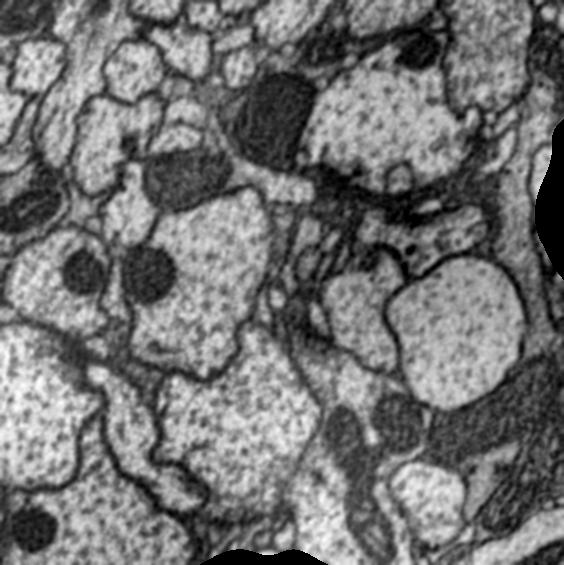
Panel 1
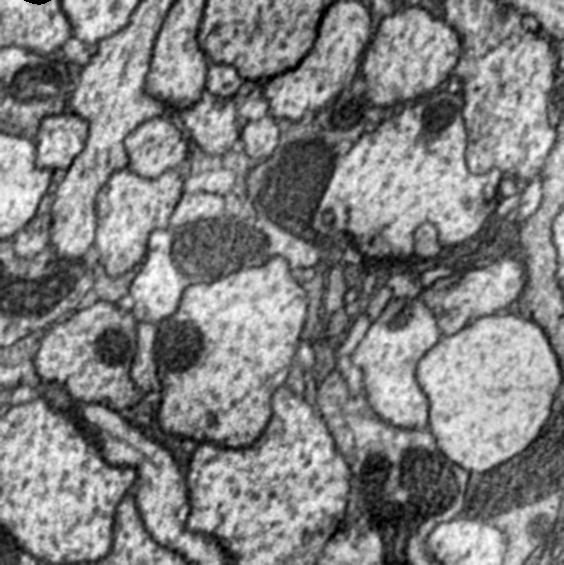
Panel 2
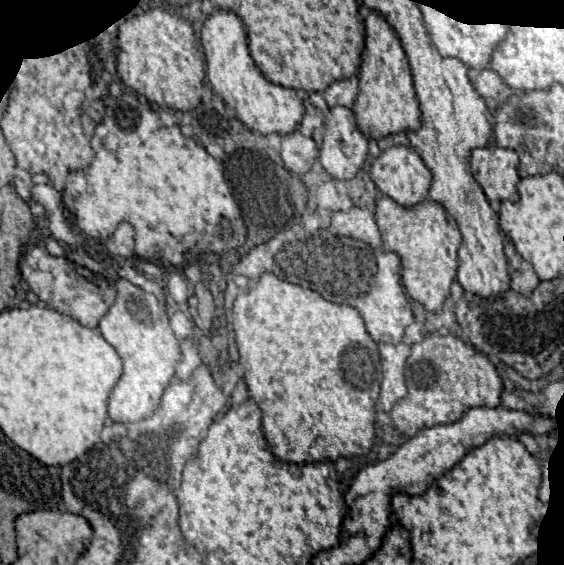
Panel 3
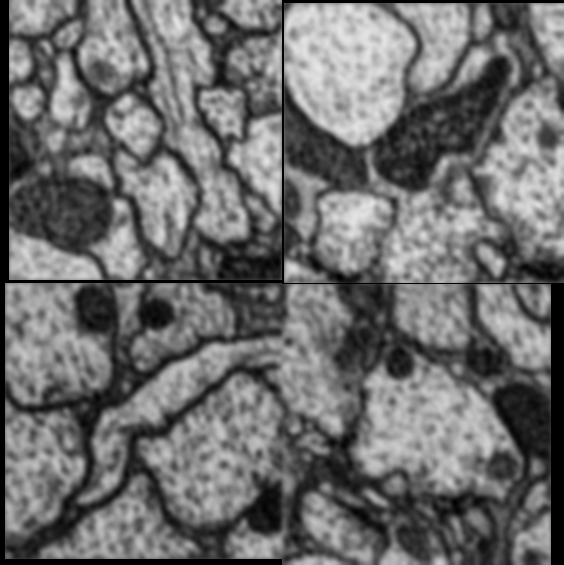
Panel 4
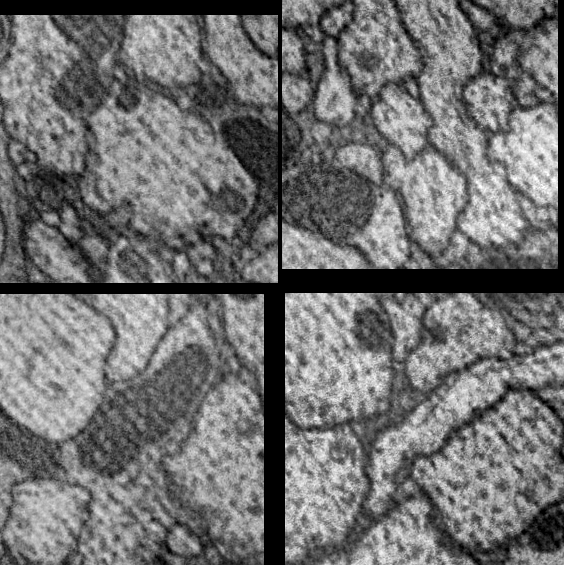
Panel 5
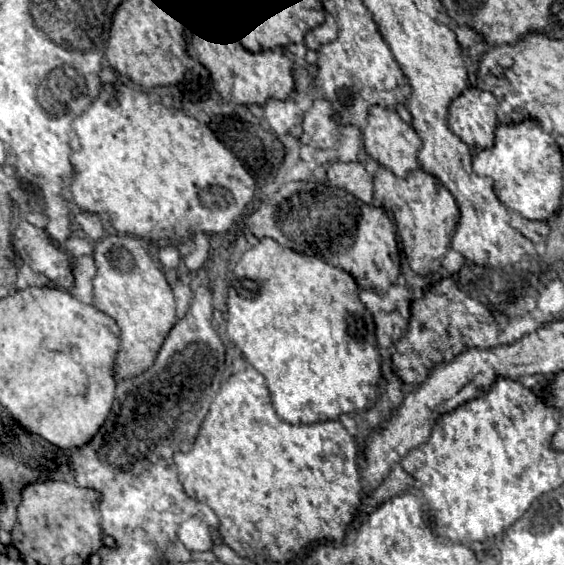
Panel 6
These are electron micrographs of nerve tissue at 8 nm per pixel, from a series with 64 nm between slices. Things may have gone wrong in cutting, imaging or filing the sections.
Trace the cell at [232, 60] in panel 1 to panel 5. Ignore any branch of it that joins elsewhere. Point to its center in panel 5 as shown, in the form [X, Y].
[296, 93]

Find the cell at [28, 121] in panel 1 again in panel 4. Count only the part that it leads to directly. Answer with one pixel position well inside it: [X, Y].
[266, 222]

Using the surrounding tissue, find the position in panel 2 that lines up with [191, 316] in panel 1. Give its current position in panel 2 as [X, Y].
[220, 384]

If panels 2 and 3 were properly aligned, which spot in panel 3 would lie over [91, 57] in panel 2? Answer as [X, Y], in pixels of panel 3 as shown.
[474, 85]

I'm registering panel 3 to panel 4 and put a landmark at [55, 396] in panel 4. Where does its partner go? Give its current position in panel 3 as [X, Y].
[313, 454]

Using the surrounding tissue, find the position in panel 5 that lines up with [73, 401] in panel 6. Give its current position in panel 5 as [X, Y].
[63, 398]

